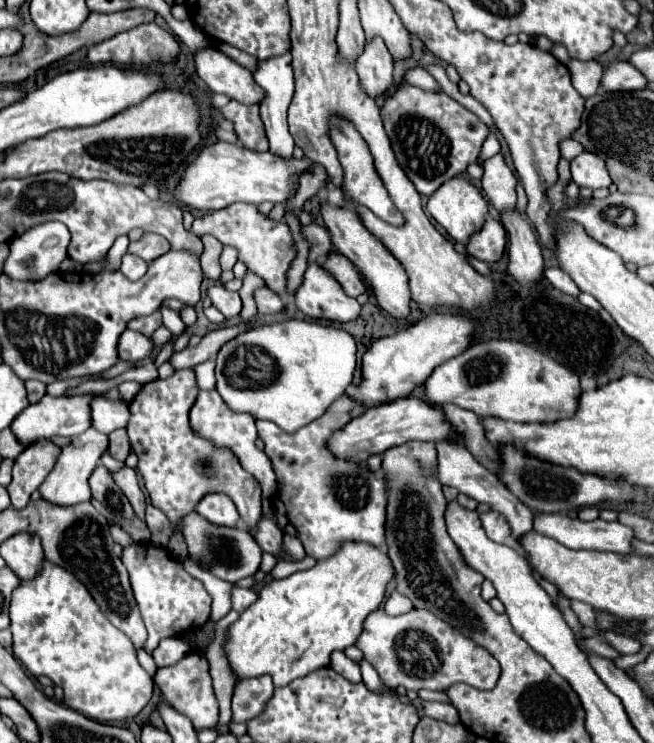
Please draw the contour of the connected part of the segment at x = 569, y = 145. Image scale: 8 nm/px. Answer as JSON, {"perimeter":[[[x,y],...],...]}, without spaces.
{"perimeter":[[[568,138],[566,142],[562,142],[562,158],[566,158],[568,162],[572,162],[578,154],[582,154],[584,150],[582,150],[582,144],[578,144],[578,142],[574,142],[572,138]]]}

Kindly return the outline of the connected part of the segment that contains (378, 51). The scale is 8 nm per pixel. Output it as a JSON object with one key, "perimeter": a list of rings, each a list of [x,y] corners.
{"perimeter":[[[374,38],[374,42],[368,42],[354,66],[360,78],[360,86],[370,98],[386,96],[390,92],[394,84],[392,80],[394,64],[382,38]]]}

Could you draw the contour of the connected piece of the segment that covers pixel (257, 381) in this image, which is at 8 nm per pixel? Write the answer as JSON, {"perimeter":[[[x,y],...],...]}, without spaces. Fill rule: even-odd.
{"perimeter":[[[284,320],[248,328],[222,346],[216,356],[216,390],[232,410],[250,412],[260,420],[276,422],[284,432],[298,432],[312,420],[320,418],[328,406],[346,392],[354,370],[356,342],[346,330],[306,320]]]}

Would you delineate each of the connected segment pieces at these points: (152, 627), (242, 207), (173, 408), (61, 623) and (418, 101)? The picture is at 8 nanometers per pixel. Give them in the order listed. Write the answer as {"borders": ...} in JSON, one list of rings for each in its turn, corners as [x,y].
{"borders":[[[[132,544],[122,552],[122,564],[128,568],[130,584],[134,590],[134,598],[140,606],[140,614],[144,618],[148,640],[144,650],[152,654],[162,638],[168,636],[184,636],[192,628],[202,628],[210,620],[210,604],[212,596],[206,592],[204,584],[192,578],[182,562],[178,562],[170,550],[146,544]]],[[[234,204],[228,206],[226,210],[218,210],[206,216],[200,216],[192,222],[192,232],[206,232],[216,236],[222,244],[234,246],[238,250],[238,260],[246,264],[250,272],[260,276],[266,284],[276,294],[286,294],[286,274],[296,258],[296,246],[294,238],[290,234],[290,228],[284,222],[272,222],[266,216],[258,212],[256,206],[246,206],[246,204]]],[[[176,370],[166,380],[154,380],[140,388],[140,392],[130,402],[130,420],[128,420],[128,436],[132,448],[138,456],[138,470],[144,478],[144,486],[150,494],[150,504],[166,514],[170,524],[174,526],[184,514],[190,514],[202,496],[210,492],[228,494],[238,512],[240,520],[246,526],[254,526],[262,514],[260,506],[260,486],[258,482],[252,486],[250,474],[242,470],[238,458],[230,454],[230,450],[218,450],[210,446],[210,442],[202,442],[202,438],[194,438],[188,424],[188,410],[198,396],[198,386],[194,378],[194,370]]],[[[44,562],[42,572],[34,580],[20,582],[18,590],[14,590],[12,594],[10,620],[14,656],[32,676],[48,676],[56,686],[64,688],[64,702],[68,708],[86,714],[88,718],[110,722],[134,718],[152,698],[154,680],[140,666],[134,644],[126,634],[110,624],[84,584],[78,582],[78,578],[74,578],[74,574],[70,574],[68,570],[60,570],[60,566],[50,566],[48,562]]],[[[410,84],[400,86],[386,98],[382,120],[398,164],[424,196],[432,196],[446,180],[462,174],[468,164],[476,162],[488,136],[488,126],[474,112],[466,110],[444,92],[432,94]]]]}

